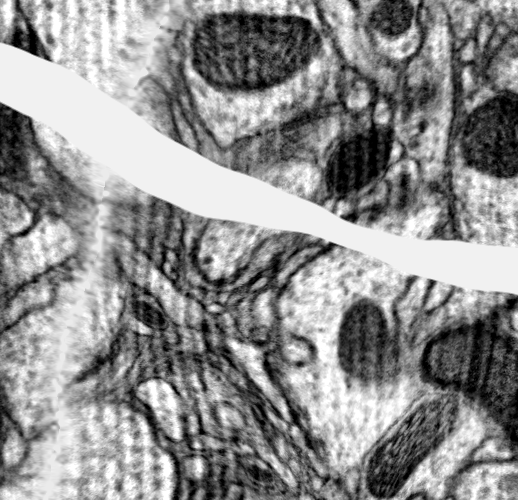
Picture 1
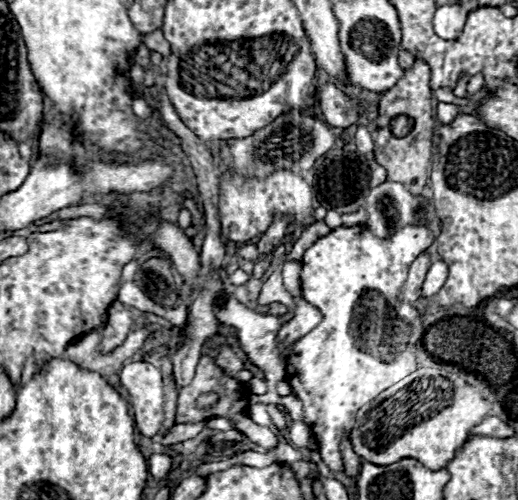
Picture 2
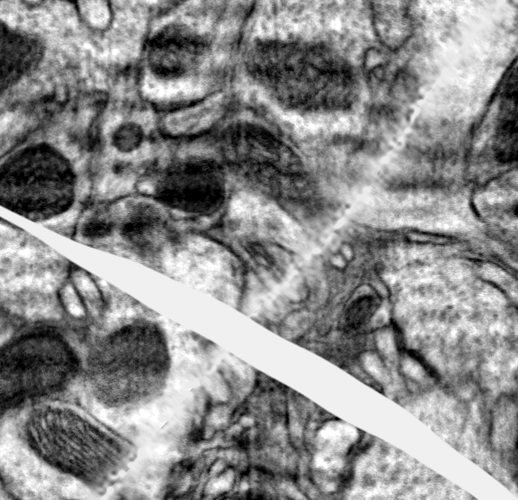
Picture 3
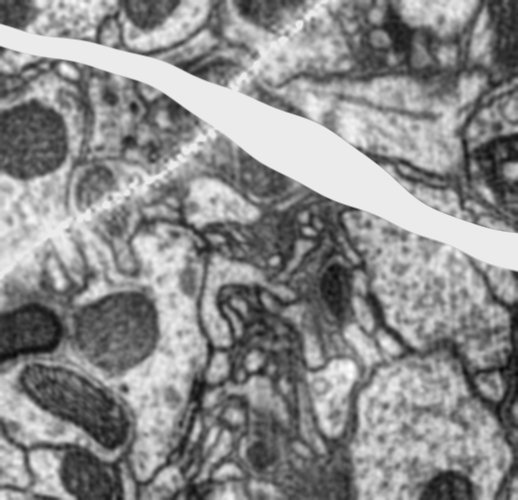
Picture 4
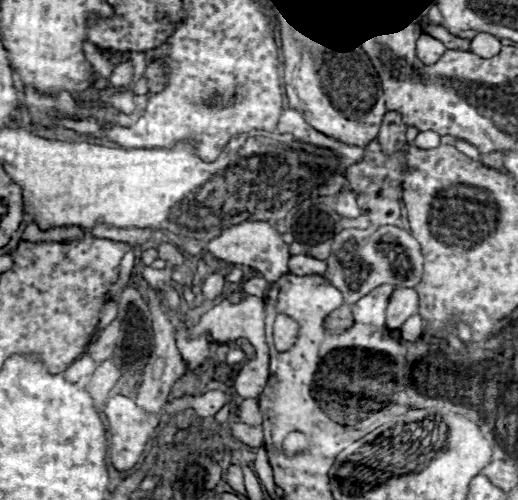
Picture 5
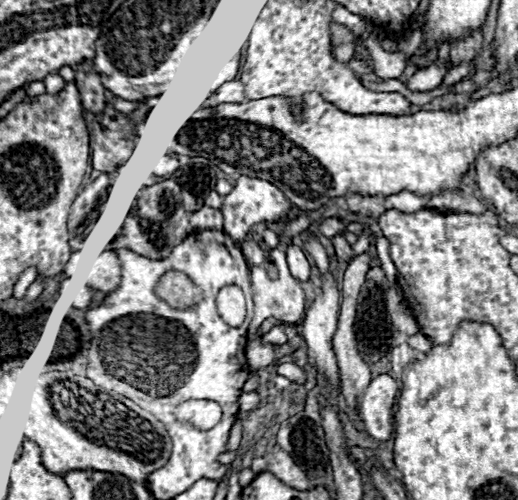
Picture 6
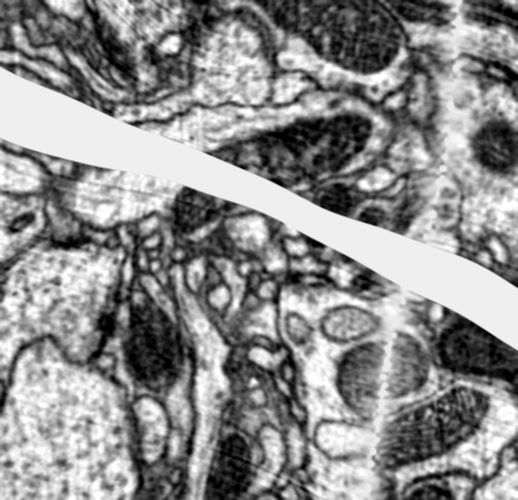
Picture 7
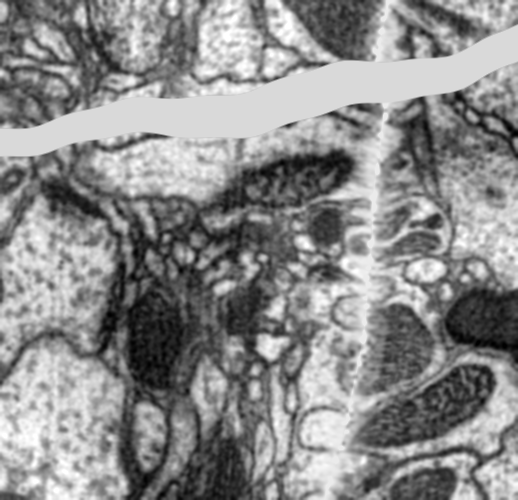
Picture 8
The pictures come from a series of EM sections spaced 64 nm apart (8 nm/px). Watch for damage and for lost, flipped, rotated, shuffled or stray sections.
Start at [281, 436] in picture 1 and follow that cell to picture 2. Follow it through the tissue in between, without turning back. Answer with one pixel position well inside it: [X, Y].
[258, 411]

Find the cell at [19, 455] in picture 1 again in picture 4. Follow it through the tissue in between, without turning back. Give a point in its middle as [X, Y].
[489, 386]

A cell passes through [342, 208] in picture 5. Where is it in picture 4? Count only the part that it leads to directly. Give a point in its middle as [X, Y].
[144, 133]

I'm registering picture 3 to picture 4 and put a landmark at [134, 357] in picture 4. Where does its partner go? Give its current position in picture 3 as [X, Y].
[143, 395]

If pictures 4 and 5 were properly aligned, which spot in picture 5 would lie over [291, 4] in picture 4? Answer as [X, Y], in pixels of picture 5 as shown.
[217, 91]

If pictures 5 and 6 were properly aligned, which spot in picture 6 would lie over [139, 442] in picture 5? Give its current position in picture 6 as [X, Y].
[359, 412]

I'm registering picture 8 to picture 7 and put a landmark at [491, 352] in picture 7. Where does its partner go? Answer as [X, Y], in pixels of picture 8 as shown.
[496, 330]

